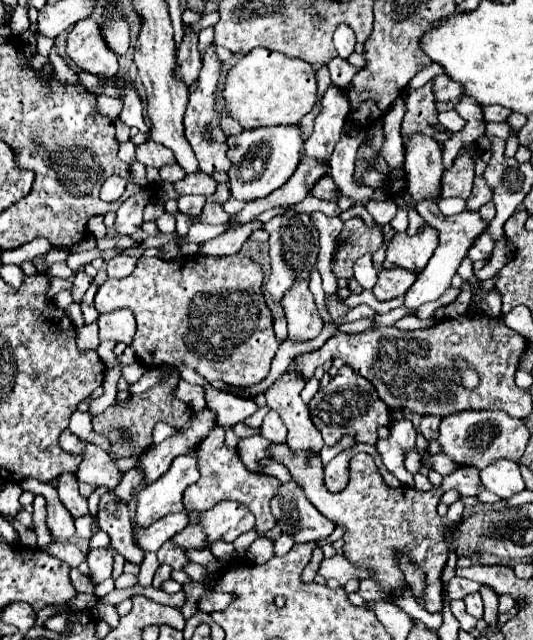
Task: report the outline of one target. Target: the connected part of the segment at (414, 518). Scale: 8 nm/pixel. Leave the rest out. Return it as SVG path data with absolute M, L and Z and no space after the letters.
M270 445L270 455L276 461L282 461L290 473L292 479L304 489L306 497L312 505L316 505L324 517L328 517L332 523L340 523L346 527L344 533L344 555L354 565L366 565L370 567L376 577L374 581L382 587L388 587L388 591L406 589L404 575L396 567L394 551L406 551L416 559L416 563L426 573L426 589L424 597L418 601L426 611L440 613L442 611L442 569L448 559L448 543L444 539L446 525L442 523L442 517L436 513L436 505L440 503L440 497L448 489L458 489L462 495L478 495L484 487L480 481L480 471L476 467L458 467L452 475L446 475L442 481L442 487L430 489L426 493L420 493L416 489L400 487L392 489L384 485L384 479L374 463L374 459L366 453L358 453L353 457L349 465L349 482L346 489L338 495L330 493L324 487L324 471L318 455L308 453L292 453L286 445Z

